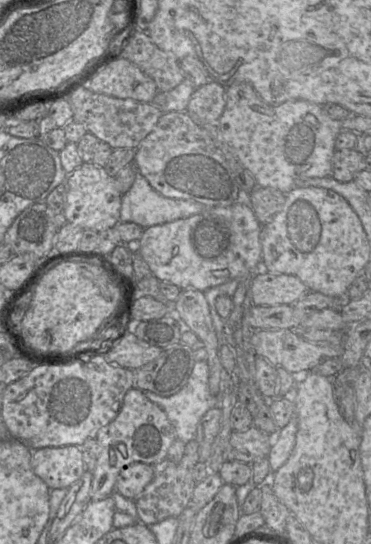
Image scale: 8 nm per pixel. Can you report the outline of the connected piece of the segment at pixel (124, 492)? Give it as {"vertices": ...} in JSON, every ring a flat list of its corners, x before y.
{"vertices":[[134,462,120,471,115,483,115,491,127,499,135,500,152,479,152,465]]}

